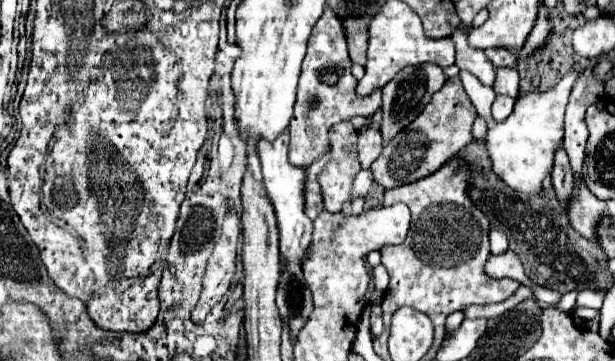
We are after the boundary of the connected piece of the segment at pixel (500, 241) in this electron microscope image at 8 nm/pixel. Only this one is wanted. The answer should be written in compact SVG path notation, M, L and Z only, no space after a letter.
M491 229L489 239L491 239L491 253L493 253L493 255L497 255L497 253L505 253L505 249L507 249L507 237L505 237L503 231L499 231L499 229Z

